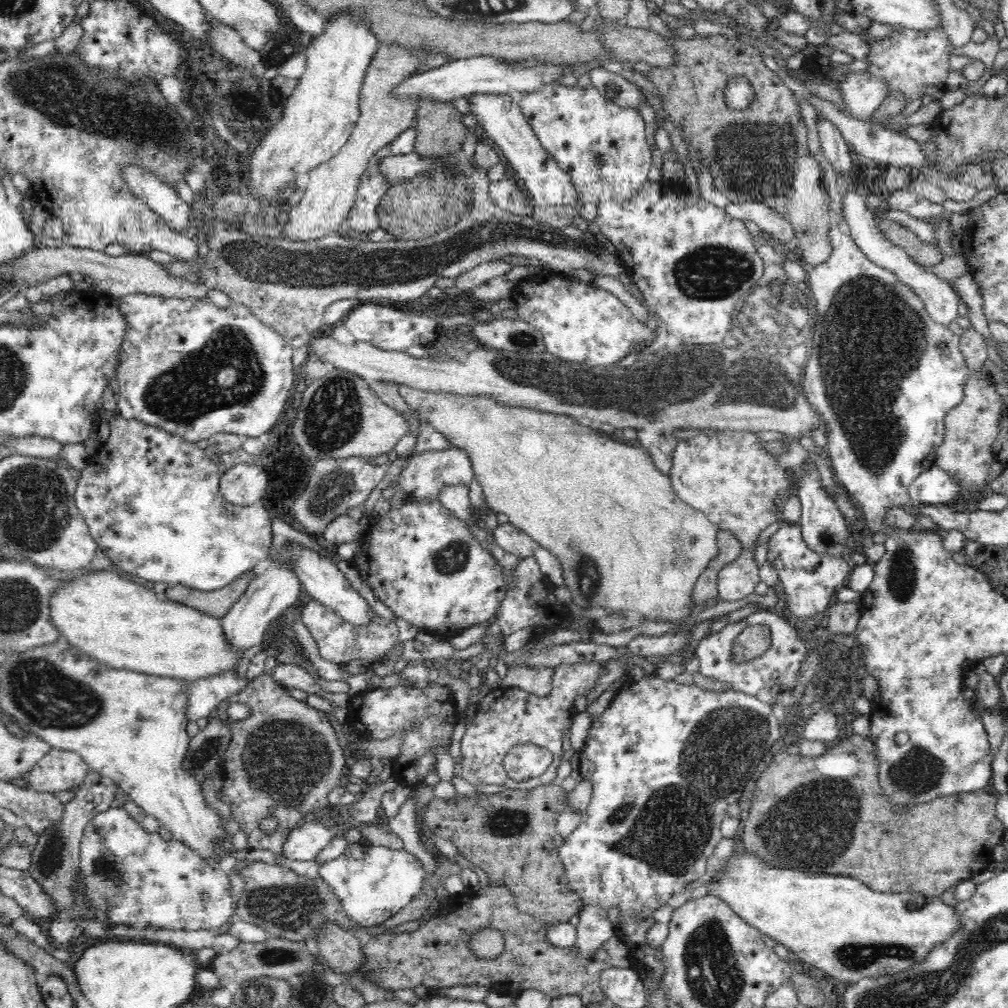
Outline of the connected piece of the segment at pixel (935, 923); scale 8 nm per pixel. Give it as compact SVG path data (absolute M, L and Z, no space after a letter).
M744 851L743 854L733 853L726 861L723 872L716 877L716 881L710 882L708 887L709 894L719 896L744 922L753 926L762 935L770 936L776 943L784 945L797 961L810 964L810 966L824 971L830 977L848 984L854 984L854 982L858 982L862 978L878 978L878 976L896 974L896 972L902 972L902 970L910 968L914 962L924 962L926 956L930 953L928 950L934 948L934 946L940 946L942 942L946 942L948 938L952 938L952 934L958 930L959 925L954 907L943 903L940 897L924 896L922 892L914 892L913 890L908 890L908 892L878 892L870 890L869 886L866 886L857 878L838 875L813 876L798 869L779 869L762 860L758 855L748 851Z

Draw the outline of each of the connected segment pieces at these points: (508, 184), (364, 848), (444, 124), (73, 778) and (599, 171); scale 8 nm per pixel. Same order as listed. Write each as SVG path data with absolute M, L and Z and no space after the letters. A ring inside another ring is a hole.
M516 177L490 182L489 191L492 201L499 209L508 210L520 216L533 214L532 196Z
M362 838L358 844L348 844L342 856L321 864L319 875L332 887L342 901L344 912L363 927L382 924L408 906L421 890L426 872L423 864L406 849L392 850L374 846Z
M426 98L419 100L417 106L417 137L413 152L421 158L440 158L462 150L468 129L451 101Z
M51 748L50 752L34 764L20 784L28 789L55 794L77 787L88 774L89 766L76 752Z
M550 83L540 90L525 93L519 101L526 121L548 154L570 176L581 202L597 203L630 198L648 181L652 168L652 150L646 143L645 123L636 109L610 101L594 85L565 86Z

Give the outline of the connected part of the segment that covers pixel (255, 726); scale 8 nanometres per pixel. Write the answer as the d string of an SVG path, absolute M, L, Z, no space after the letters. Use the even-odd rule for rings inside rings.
M262 673L249 681L242 692L221 702L216 709L216 716L225 721L226 710L230 704L242 702L250 708L250 715L243 720L230 722L232 739L224 760L220 765L223 773L222 801L231 810L233 818L238 821L240 830L248 835L250 849L270 850L275 855L283 855L283 846L290 831L310 812L330 806L328 794L338 786L346 776L346 758L338 742L336 730L328 719L328 713L310 707L307 702L294 699L287 688L278 684L269 674ZM273 816L278 821L278 828L270 834L260 829L264 818Z

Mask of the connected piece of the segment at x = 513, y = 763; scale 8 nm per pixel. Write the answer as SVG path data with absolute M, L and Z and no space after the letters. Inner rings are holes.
M522 744L507 752L503 765L512 780L522 782L544 774L552 761L553 754L546 747Z

